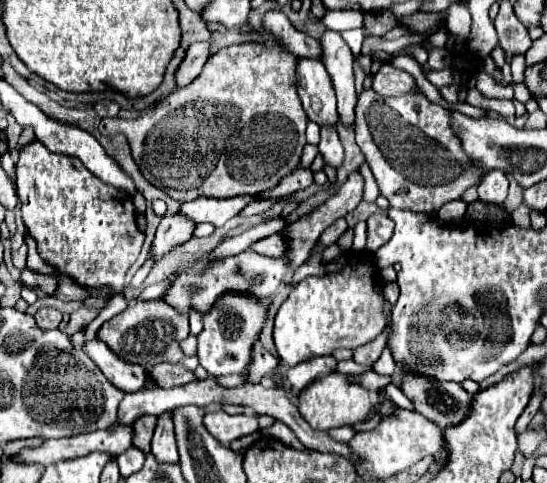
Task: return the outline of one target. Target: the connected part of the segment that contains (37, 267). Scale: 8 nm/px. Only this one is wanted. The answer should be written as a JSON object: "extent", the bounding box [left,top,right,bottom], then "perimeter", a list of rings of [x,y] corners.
{"extent":[24,235,56,273],"perimeter":[[[26,235],[24,241],[26,241],[26,245],[28,245],[28,263],[26,263],[28,267],[32,267],[34,271],[44,271],[44,273],[48,273],[48,271],[56,271],[54,267],[42,263],[42,259],[38,257],[38,251],[36,251],[36,241],[34,241],[30,235]]]}

